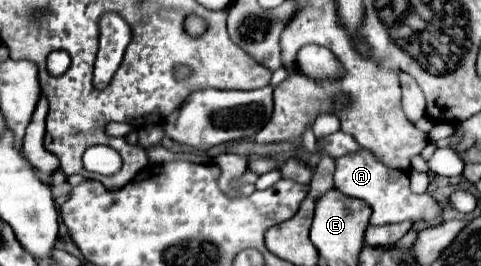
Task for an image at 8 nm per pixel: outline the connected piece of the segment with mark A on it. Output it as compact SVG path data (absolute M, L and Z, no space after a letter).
M359 149L351 155L343 155L335 159L337 163L337 189L349 197L363 199L371 205L373 215L371 215L371 225L387 225L387 223L399 223L399 221L419 221L419 219L433 219L441 207L429 193L413 193L409 189L409 177L403 171L389 169L383 165L375 155L371 155L365 149Z

